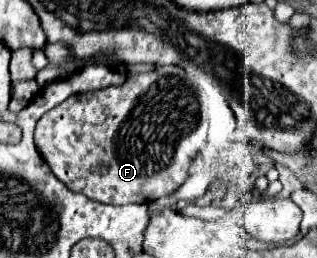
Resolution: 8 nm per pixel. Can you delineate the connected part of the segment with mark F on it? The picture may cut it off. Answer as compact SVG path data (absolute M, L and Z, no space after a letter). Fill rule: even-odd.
M158 66L152 72L144 72L144 74L136 74L130 76L122 86L112 86L112 88L104 88L104 90L92 90L92 92L82 92L82 94L72 94L68 100L64 100L62 104L58 104L56 108L52 108L50 112L46 112L40 122L36 124L34 130L34 140L36 146L40 150L40 154L44 156L44 160L48 162L48 166L52 168L52 172L74 192L82 192L92 200L104 202L104 204L150 204L162 196L170 196L174 194L188 178L188 166L190 160L194 158L194 154L200 152L200 148L206 146L206 138L208 138L208 116L204 116L204 108L198 100L198 94L194 90L194 86L188 80L188 74L180 68L180 66Z

